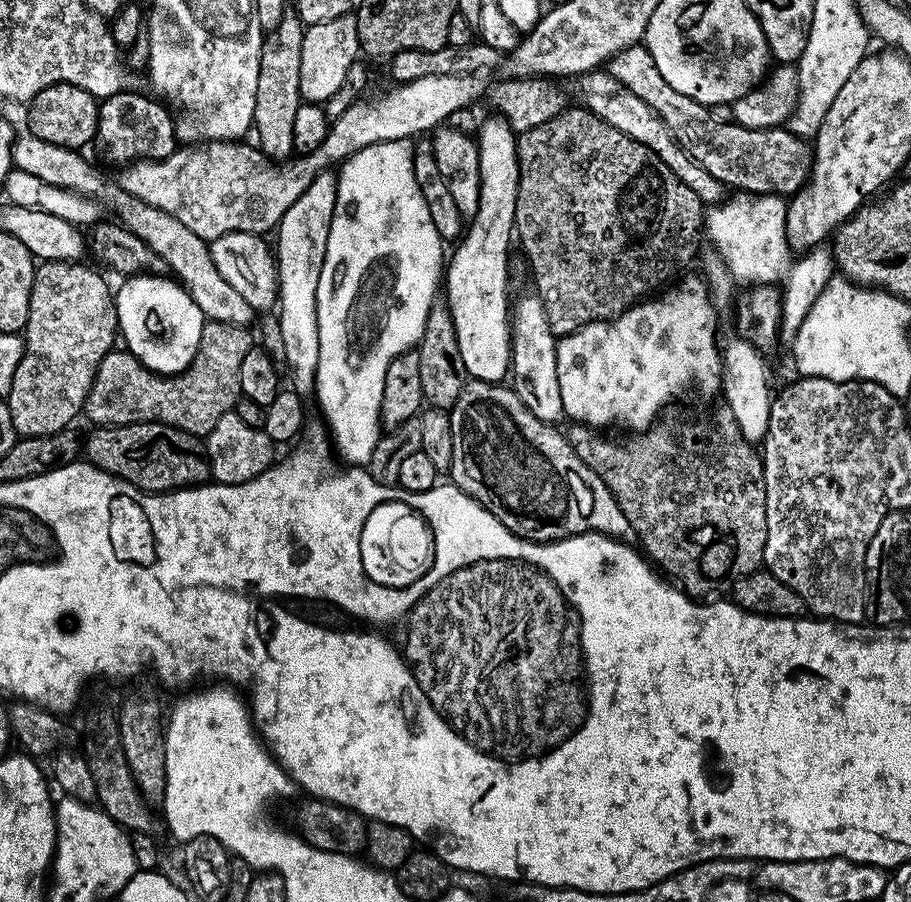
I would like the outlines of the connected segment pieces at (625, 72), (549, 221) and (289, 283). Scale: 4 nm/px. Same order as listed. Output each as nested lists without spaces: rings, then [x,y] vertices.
[[[643,43],[630,46],[626,51],[618,53],[608,61],[606,71],[622,86],[632,93],[638,94],[646,106],[653,108],[666,122],[670,134],[706,170],[719,184],[727,186],[740,194],[754,196],[791,197],[807,185],[812,175],[814,148],[803,136],[795,136],[787,127],[747,128],[738,123],[716,123],[710,118],[709,105],[694,102],[694,98],[686,98],[686,94],[678,94],[666,78],[662,78],[658,66],[654,66],[654,58]]]
[[[583,106],[569,107],[567,110],[560,112],[554,118],[550,118],[550,122],[542,122],[542,126],[534,126],[534,130],[523,133],[519,137],[517,143],[517,160],[520,167],[520,177],[518,178],[518,196],[517,196],[517,212],[515,222],[515,235],[518,237],[518,244],[524,247],[524,252],[528,255],[528,264],[532,267],[532,276],[536,279],[536,288],[534,288],[535,295],[539,296],[542,306],[546,310],[546,318],[550,322],[550,330],[556,337],[569,336],[571,332],[576,332],[582,326],[593,324],[599,320],[611,320],[613,316],[622,315],[627,308],[634,304],[641,303],[645,298],[651,297],[655,288],[663,289],[668,279],[675,274],[679,268],[684,268],[696,256],[696,243],[700,240],[700,232],[702,236],[702,229],[706,224],[706,205],[700,201],[698,194],[694,194],[694,190],[690,190],[690,186],[686,186],[686,182],[682,182],[674,174],[674,170],[670,170],[670,166],[666,166],[666,162],[662,162],[655,154],[651,152],[646,146],[642,146],[642,142],[634,142],[634,138],[630,138],[626,134],[622,134],[622,130],[614,130],[614,126],[610,126],[606,122],[602,122],[602,118],[598,118],[593,112],[589,112]]]
[[[335,171],[320,172],[310,186],[286,210],[275,229],[274,255],[276,273],[280,279],[278,317],[286,349],[285,369],[292,371],[291,387],[299,396],[311,397],[316,391],[318,374],[318,278],[322,278],[322,262],[326,262],[326,242],[330,238],[330,222],[338,198]]]

